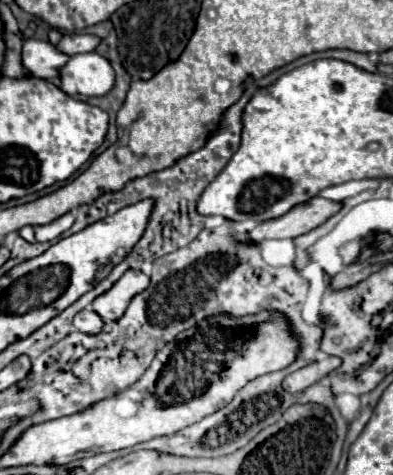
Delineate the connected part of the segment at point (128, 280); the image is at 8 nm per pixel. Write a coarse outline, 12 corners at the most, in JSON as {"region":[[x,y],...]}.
{"region":[[127,269],[91,305],[103,319],[119,319],[131,297],[149,285],[143,271]]}

